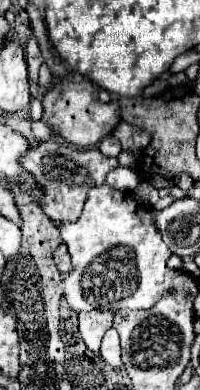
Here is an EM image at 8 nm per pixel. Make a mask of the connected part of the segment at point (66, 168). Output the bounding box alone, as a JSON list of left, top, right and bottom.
[21,140,119,222]

